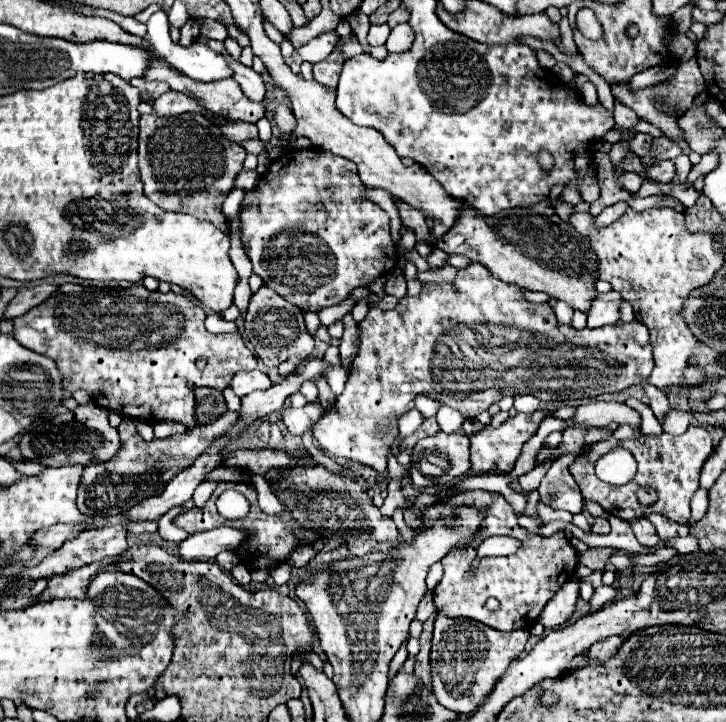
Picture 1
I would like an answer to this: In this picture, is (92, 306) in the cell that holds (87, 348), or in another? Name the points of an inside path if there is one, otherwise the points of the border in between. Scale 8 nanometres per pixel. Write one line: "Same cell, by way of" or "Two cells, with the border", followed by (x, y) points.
Same cell, by way of (88, 327)

